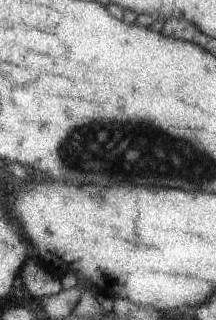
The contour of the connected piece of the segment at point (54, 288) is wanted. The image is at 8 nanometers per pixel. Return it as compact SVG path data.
M27 260L20 273L22 284L34 298L41 300L63 290L61 278L47 272L39 260Z

